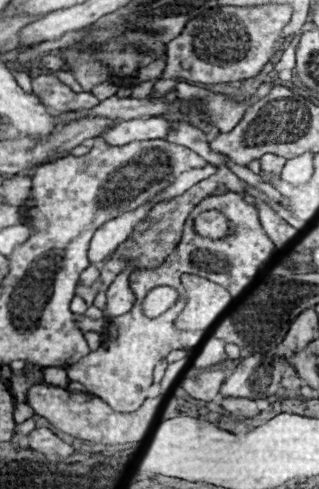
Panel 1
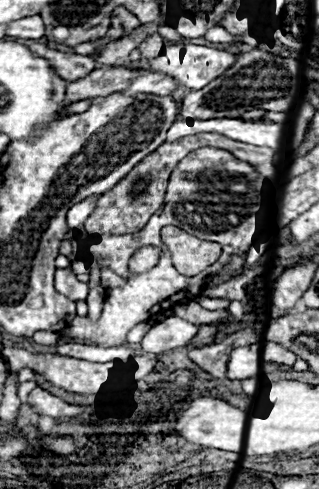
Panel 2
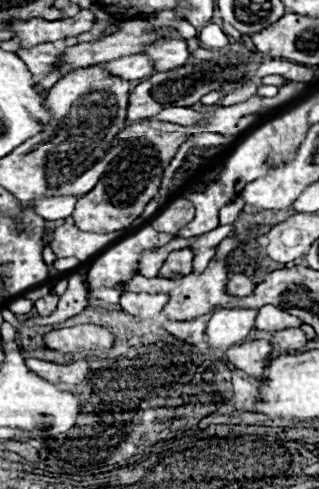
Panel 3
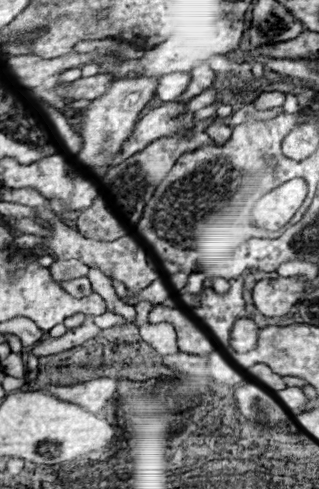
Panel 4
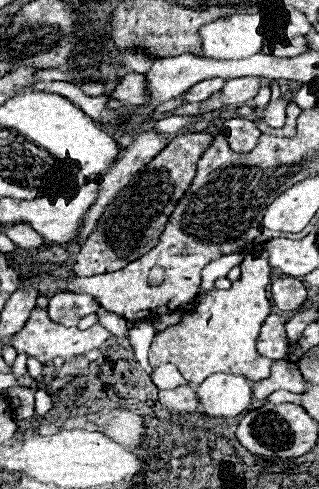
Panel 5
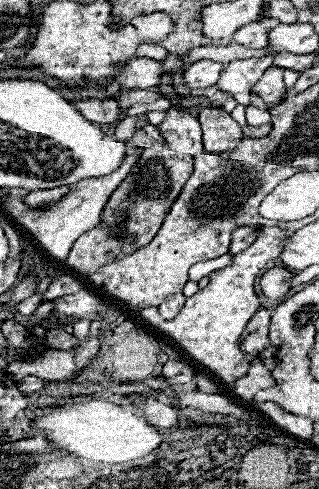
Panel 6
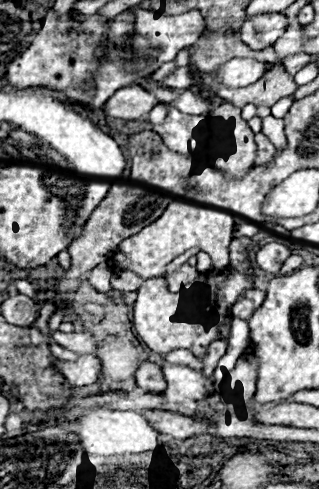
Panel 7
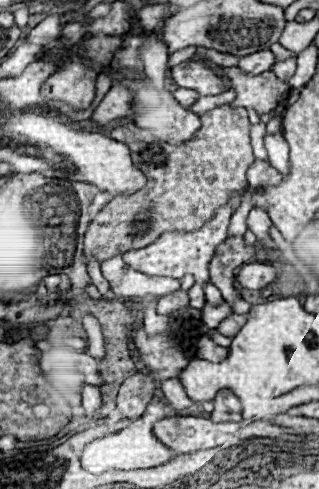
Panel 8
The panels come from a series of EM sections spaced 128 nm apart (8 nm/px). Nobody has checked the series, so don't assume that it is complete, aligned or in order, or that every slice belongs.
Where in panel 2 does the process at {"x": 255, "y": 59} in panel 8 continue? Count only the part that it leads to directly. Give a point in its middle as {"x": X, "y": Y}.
{"x": 149, "y": 84}

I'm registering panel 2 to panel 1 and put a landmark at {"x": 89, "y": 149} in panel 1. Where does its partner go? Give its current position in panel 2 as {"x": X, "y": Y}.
{"x": 74, "y": 113}

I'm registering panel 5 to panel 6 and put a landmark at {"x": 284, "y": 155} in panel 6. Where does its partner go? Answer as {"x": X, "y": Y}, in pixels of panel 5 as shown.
{"x": 307, "y": 163}

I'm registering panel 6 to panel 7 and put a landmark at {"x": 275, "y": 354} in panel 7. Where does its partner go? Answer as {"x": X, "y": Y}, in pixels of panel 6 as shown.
{"x": 275, "y": 373}

